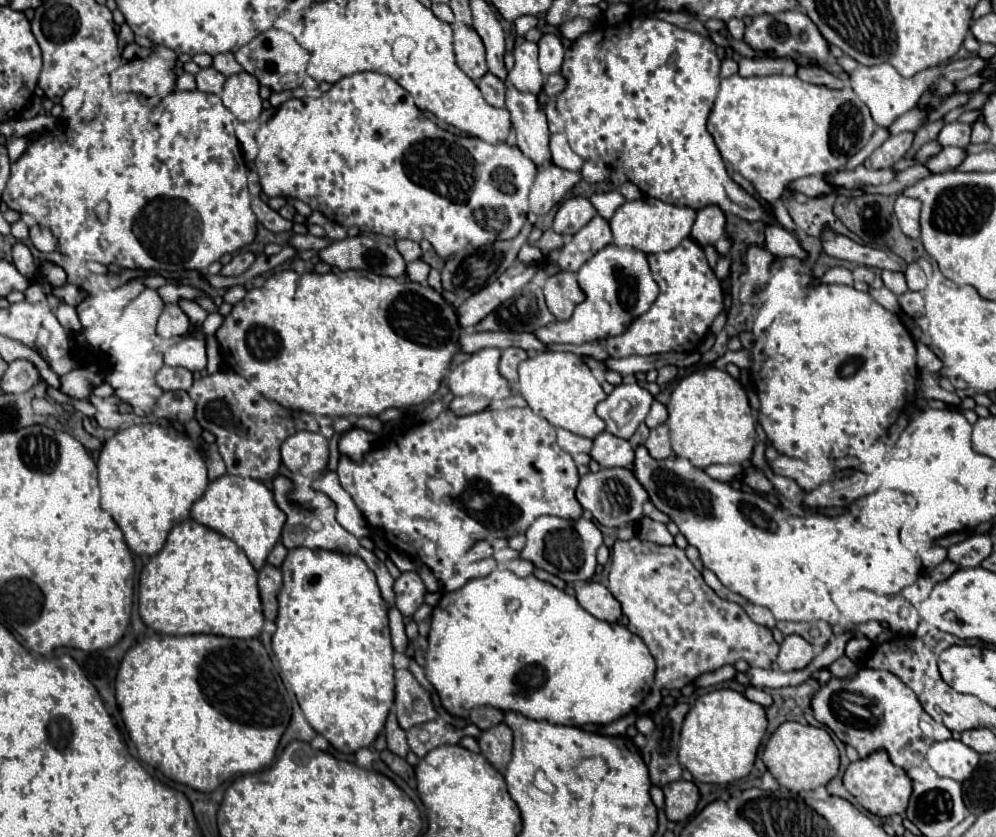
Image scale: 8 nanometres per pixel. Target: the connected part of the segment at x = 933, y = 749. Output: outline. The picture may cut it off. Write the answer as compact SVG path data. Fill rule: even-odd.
M950 738L944 742L934 742L930 746L928 764L938 776L964 782L974 772L978 764L978 754L960 740Z

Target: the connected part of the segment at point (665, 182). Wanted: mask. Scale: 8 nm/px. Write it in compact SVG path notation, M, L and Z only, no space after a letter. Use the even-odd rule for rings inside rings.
M632 16L622 24L606 24L574 40L572 48L566 50L560 72L566 76L568 86L558 96L556 106L566 120L568 142L578 156L588 160L588 154L596 152L604 160L604 148L614 148L616 166L624 170L628 180L636 184L644 196L694 210L718 204L724 212L742 220L778 224L776 216L768 212L758 198L730 178L714 138L706 130L706 120L720 86L720 60L714 42L658 18Z

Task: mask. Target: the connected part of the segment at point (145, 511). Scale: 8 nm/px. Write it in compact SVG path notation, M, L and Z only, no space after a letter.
M136 424L116 432L100 452L98 480L102 490L100 504L120 526L132 556L132 564L135 556L154 556L156 552L162 550L172 526L188 518L192 504L204 494L210 483L207 466L196 444L186 434L174 430L172 426L164 428L160 424Z

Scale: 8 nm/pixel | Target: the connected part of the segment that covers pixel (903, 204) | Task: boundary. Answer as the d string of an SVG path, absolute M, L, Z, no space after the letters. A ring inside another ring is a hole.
M899 194L894 204L894 212L902 232L914 240L920 238L920 208L920 200L908 198L904 194Z

